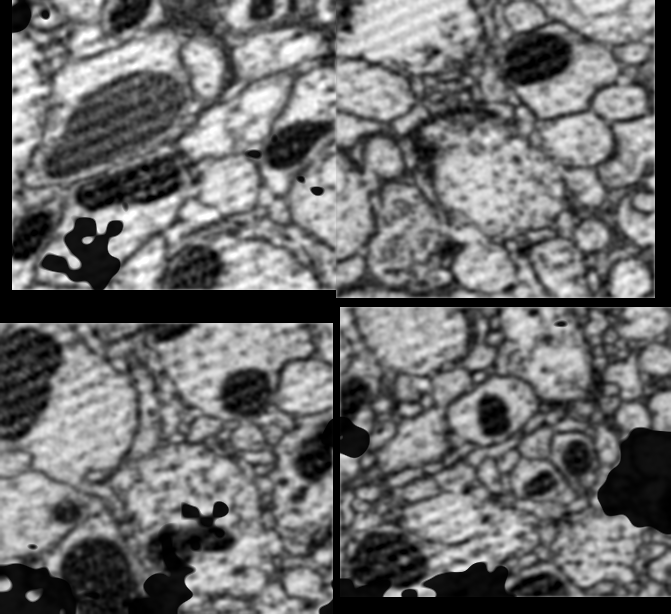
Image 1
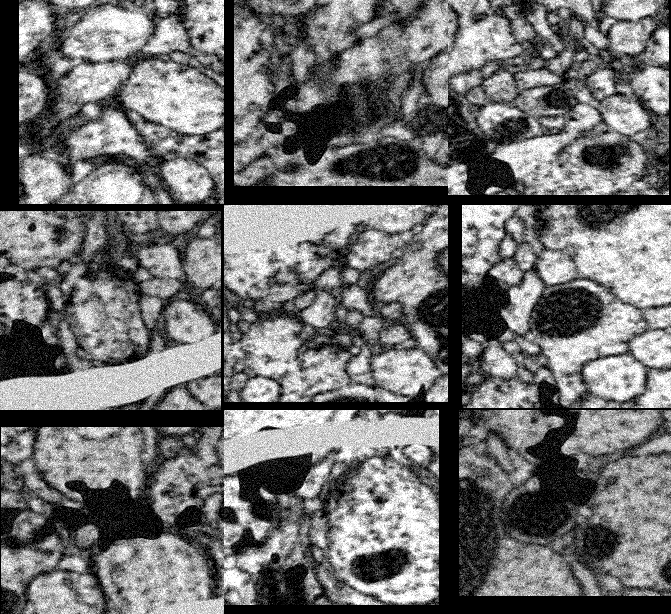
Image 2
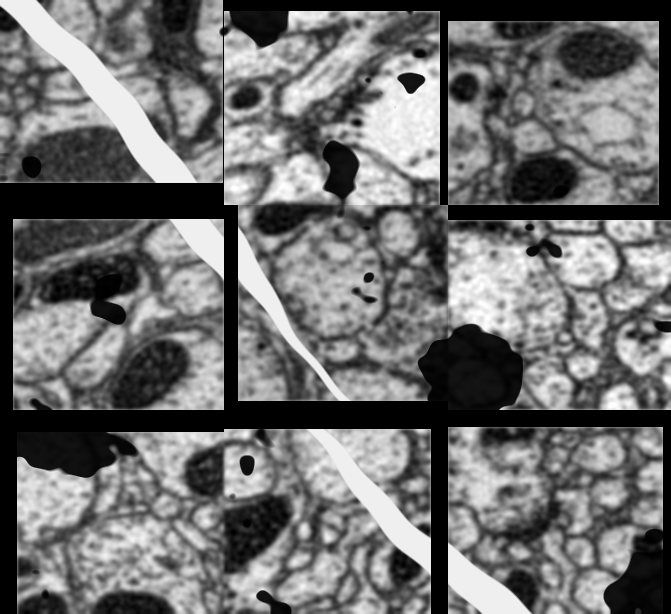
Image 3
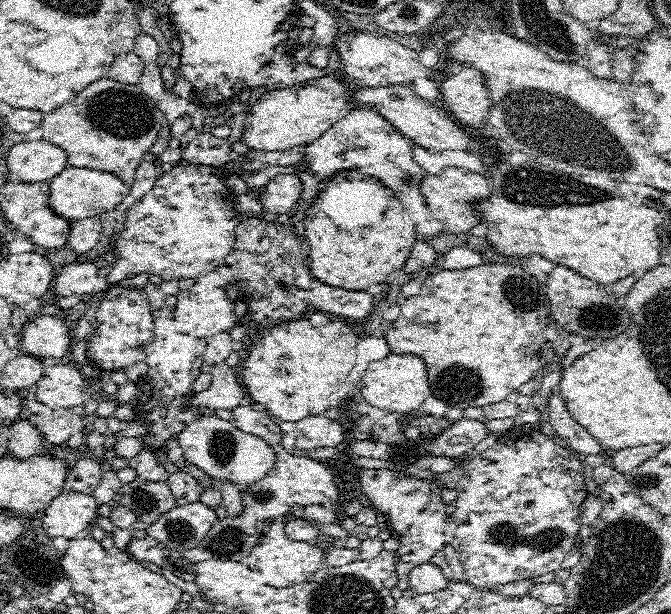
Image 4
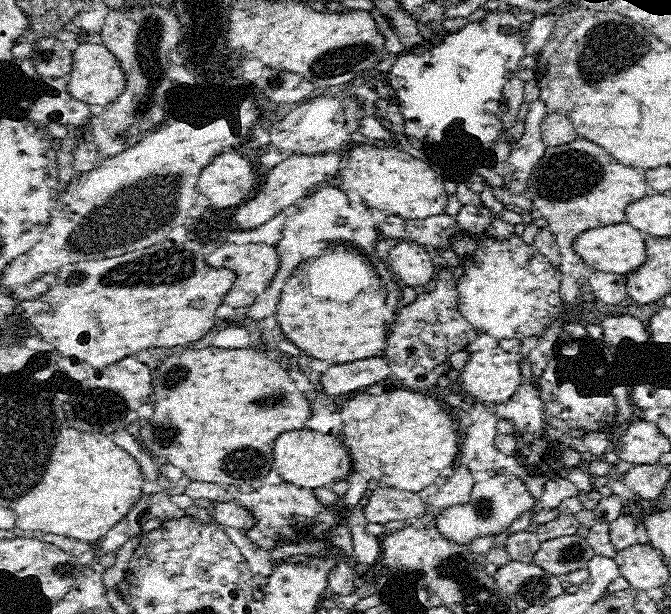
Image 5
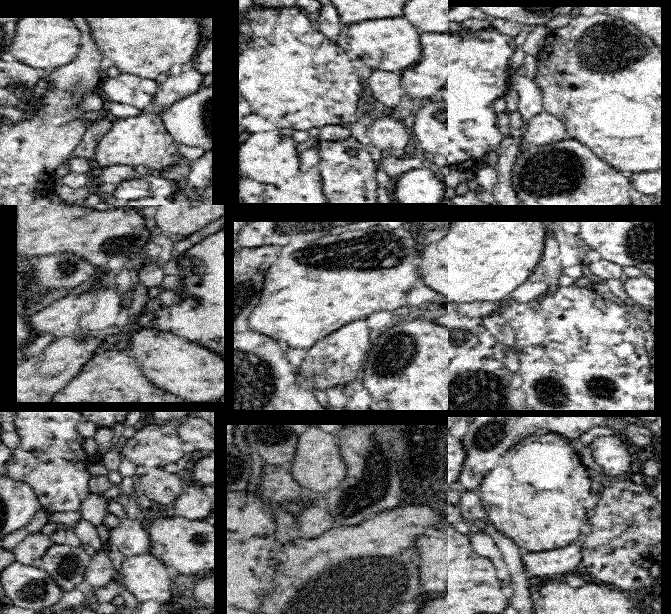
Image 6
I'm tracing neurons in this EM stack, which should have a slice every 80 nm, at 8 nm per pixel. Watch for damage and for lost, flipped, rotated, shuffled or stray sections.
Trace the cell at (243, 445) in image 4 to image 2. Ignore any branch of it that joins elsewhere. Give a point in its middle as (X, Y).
(491, 41)

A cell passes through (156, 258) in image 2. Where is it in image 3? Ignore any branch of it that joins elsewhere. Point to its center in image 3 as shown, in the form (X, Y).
(584, 367)

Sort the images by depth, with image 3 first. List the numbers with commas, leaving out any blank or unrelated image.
3, 1, 6, 4, 5, 2

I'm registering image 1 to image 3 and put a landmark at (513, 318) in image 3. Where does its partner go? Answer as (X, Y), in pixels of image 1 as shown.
(515, 202)

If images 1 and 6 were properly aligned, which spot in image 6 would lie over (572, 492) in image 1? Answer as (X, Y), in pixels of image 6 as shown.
(59, 607)

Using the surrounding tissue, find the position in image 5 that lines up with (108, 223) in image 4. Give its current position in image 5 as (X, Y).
(585, 281)

